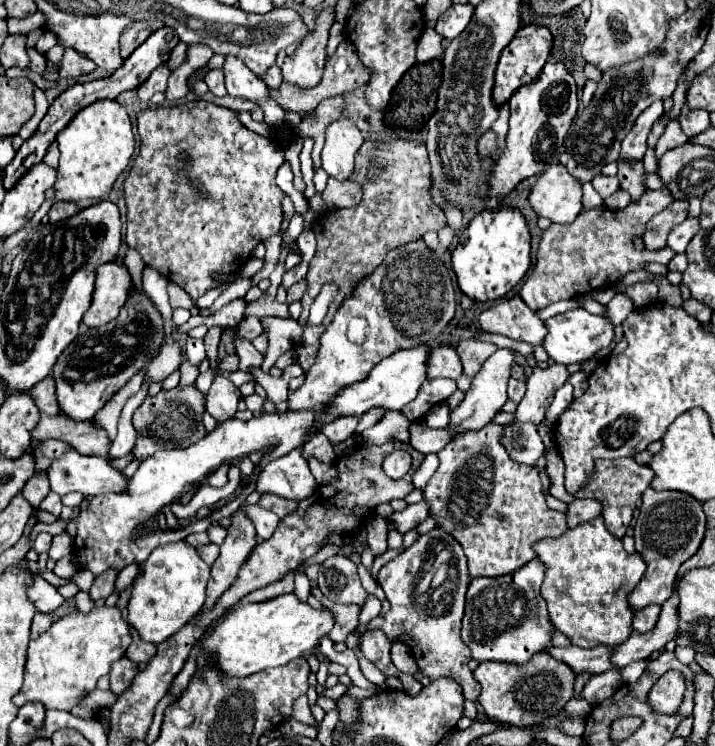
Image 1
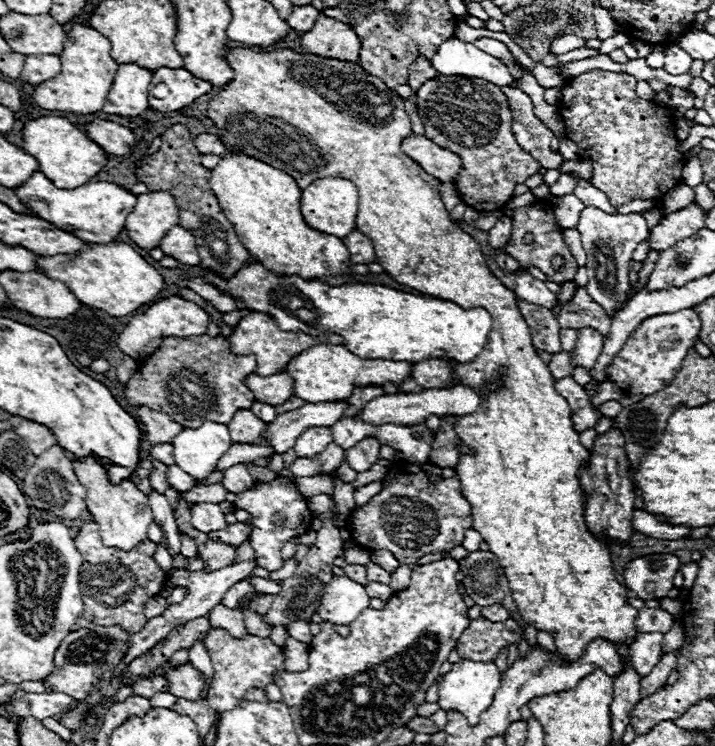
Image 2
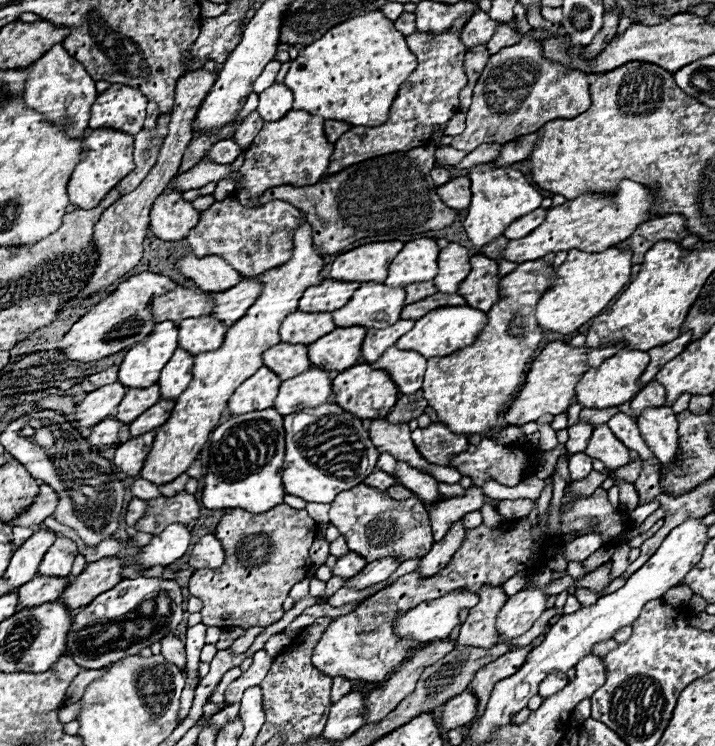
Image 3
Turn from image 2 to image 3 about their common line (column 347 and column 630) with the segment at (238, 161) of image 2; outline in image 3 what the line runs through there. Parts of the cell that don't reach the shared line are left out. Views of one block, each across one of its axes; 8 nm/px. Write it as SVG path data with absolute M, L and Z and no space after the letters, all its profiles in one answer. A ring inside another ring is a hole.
M608 248L604 252L588 254L580 250L570 250L568 260L554 270L556 282L552 290L544 294L540 306L536 308L536 318L544 330L570 334L590 318L598 316L606 304L630 282L630 268L632 268L632 250L628 248Z

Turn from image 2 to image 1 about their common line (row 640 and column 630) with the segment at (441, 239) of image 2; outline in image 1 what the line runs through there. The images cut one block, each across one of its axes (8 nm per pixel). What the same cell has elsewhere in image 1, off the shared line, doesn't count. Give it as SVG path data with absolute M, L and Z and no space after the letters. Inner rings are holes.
M602 516L566 530L558 538L538 540L534 550L546 568L540 596L548 604L552 624L580 648L594 648L598 644L616 648L622 644L632 632L634 618L626 598L646 572L644 560L622 548L622 540L606 530Z

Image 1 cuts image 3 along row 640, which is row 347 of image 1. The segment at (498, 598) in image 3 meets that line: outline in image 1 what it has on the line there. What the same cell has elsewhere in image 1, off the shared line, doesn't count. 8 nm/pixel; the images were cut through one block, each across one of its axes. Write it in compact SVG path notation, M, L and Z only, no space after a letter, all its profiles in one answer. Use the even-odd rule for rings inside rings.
M462 340L458 342L458 356L462 360L462 366L464 366L464 372L462 376L456 380L458 382L458 390L466 392L474 380L474 376L478 374L478 370L482 368L482 364L496 352L498 348L494 344L486 344L486 342L478 342L478 340Z

